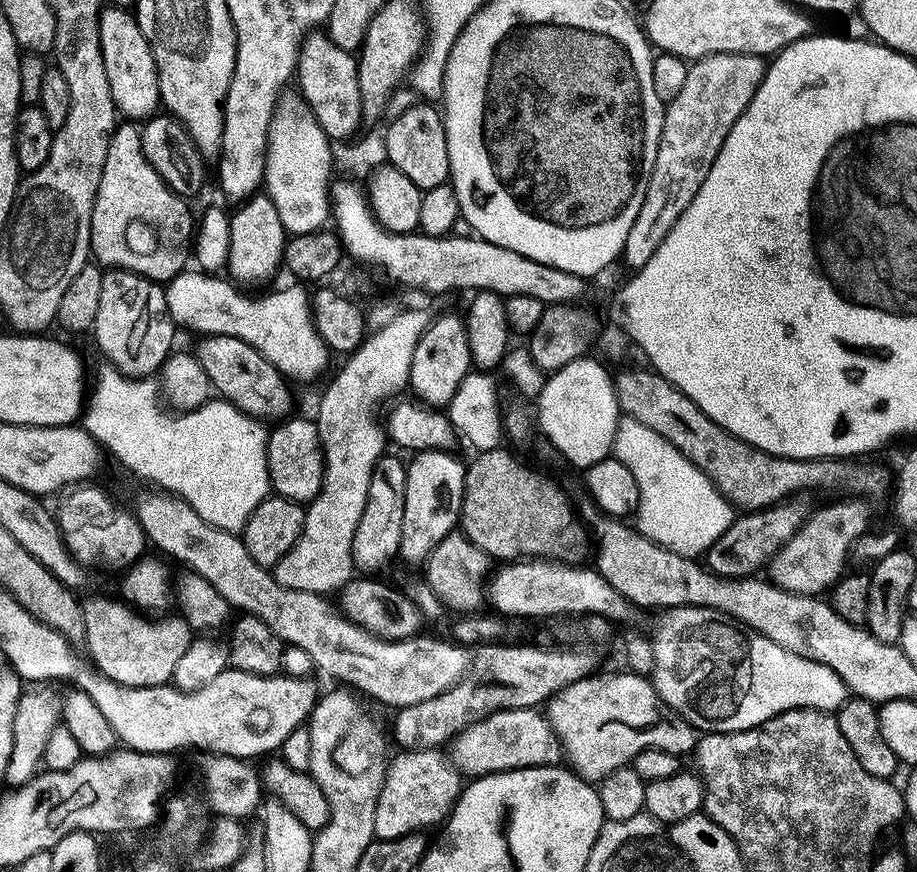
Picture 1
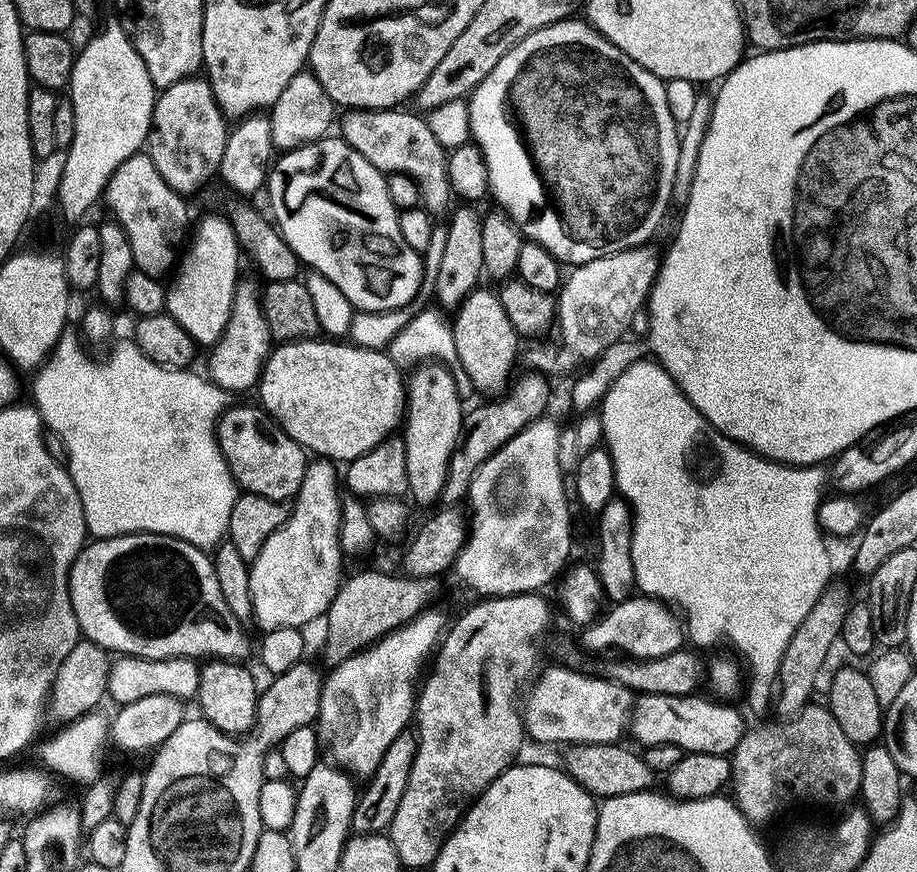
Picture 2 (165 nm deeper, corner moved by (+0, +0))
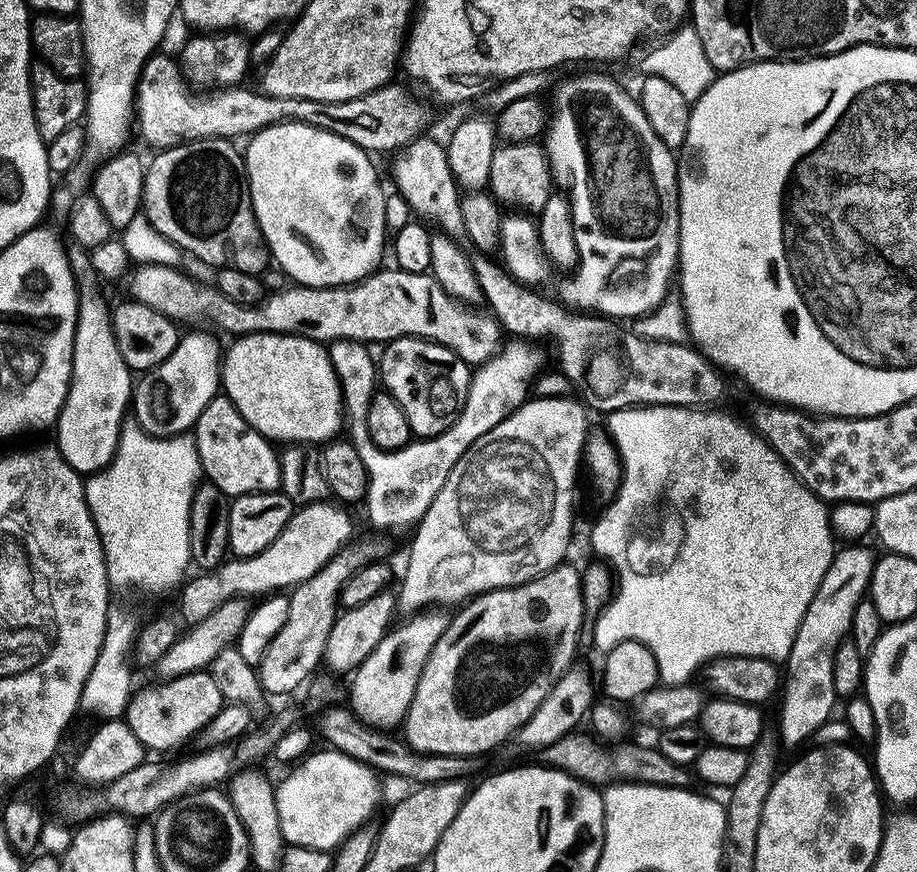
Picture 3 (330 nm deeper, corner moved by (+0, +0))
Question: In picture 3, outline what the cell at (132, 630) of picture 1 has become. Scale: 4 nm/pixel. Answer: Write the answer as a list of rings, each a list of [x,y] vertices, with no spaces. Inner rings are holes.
[[[211,671],[191,672],[177,680],[164,680],[145,692],[133,695],[126,713],[126,722],[134,730],[134,738],[149,753],[172,752],[197,739],[224,710],[226,701]]]

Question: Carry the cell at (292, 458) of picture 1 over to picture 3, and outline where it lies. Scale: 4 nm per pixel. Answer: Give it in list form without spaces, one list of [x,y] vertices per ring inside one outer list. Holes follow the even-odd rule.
[[[220,394],[206,406],[194,429],[200,467],[207,483],[218,486],[229,498],[281,491],[283,470],[281,453],[238,410],[228,397]],[[273,448],[273,449],[272,449]],[[276,450],[276,452],[275,452]]]

